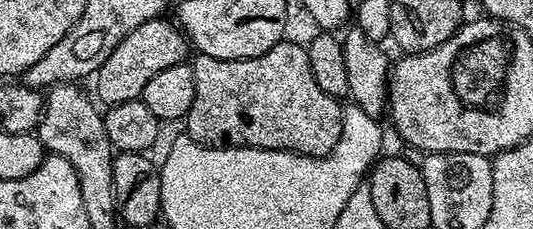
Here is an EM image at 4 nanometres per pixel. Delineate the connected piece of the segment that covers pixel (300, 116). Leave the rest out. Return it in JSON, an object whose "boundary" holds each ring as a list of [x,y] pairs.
{"boundary":[[[281,40],[274,48],[270,48],[270,52],[266,52],[262,56],[243,58],[242,60],[218,60],[214,56],[197,53],[195,55],[196,59],[193,57],[190,62],[194,72],[194,104],[190,104],[190,112],[186,119],[186,125],[188,125],[187,137],[193,138],[203,146],[249,146],[259,150],[285,150],[291,154],[301,154],[311,158],[325,158],[334,148],[334,144],[338,144],[338,140],[342,136],[344,112],[341,103],[337,99],[330,97],[326,92],[322,92],[322,88],[318,88],[318,84],[314,80],[314,72],[310,72],[307,49],[301,43],[299,46],[296,42],[288,41]]]}

